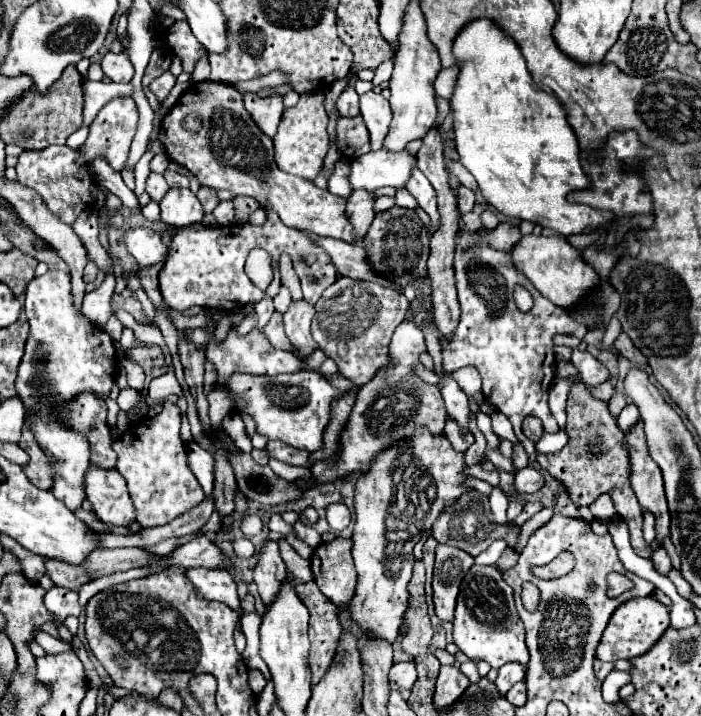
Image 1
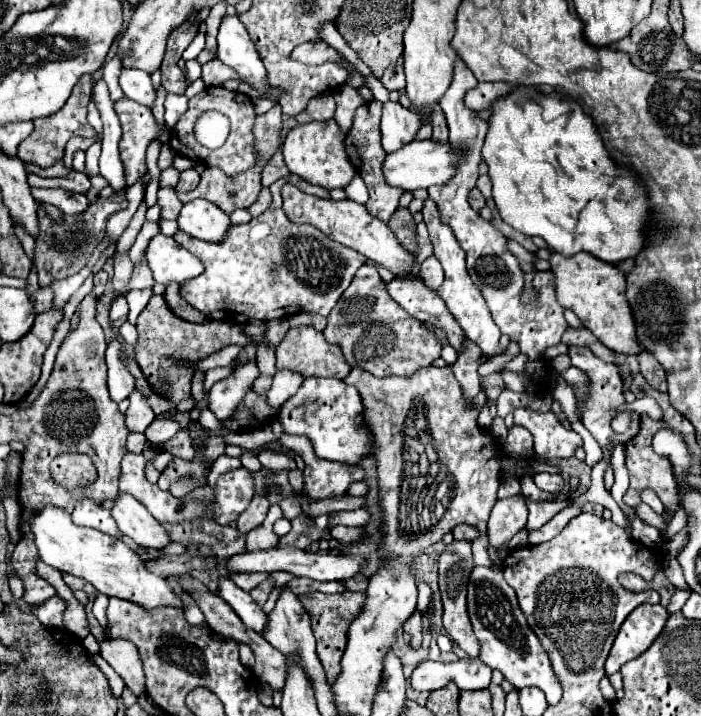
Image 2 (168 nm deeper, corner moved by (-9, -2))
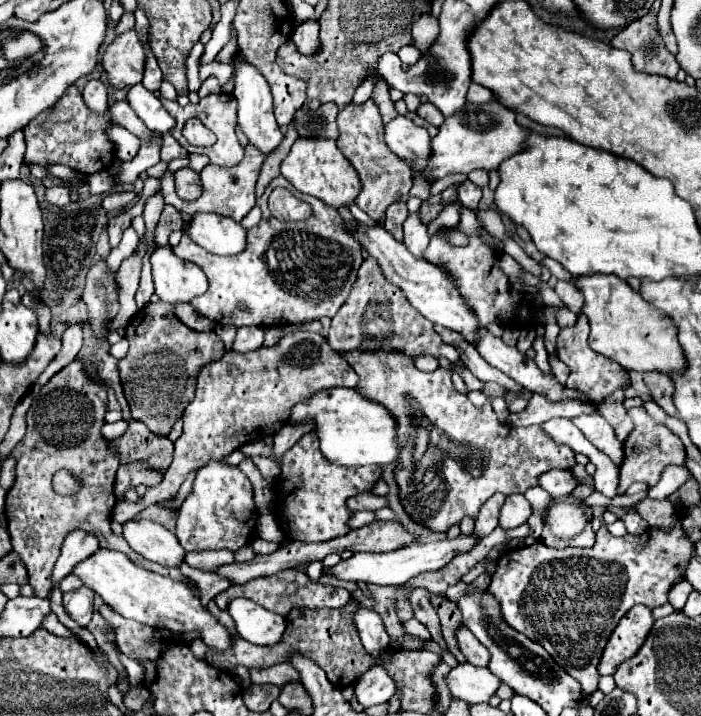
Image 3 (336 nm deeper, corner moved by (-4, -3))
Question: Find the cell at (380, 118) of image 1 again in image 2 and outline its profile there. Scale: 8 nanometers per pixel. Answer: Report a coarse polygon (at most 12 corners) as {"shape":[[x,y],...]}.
{"shape":[[393,101],[383,103],[383,149],[411,143],[419,115]]}

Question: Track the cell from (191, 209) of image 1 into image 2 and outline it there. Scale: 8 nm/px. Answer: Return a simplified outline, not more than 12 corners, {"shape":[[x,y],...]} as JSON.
{"shape":[[205,199],[179,213],[179,229],[203,241],[221,241],[229,215]]}

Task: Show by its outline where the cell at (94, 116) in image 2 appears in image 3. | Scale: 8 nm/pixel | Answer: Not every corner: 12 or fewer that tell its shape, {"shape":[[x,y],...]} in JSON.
{"shape":[[112,124],[106,135],[118,147],[117,156],[129,161],[141,142],[125,128]]}

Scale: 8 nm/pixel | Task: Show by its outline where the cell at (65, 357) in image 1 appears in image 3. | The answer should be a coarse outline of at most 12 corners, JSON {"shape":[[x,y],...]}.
{"shape":[[72,530],[52,572],[52,588],[98,550],[94,534]]}

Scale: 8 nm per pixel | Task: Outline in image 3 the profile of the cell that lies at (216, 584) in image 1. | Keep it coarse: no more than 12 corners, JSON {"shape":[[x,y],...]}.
{"shape":[[246,598],[228,606],[236,632],[250,644],[274,646],[286,618]]}

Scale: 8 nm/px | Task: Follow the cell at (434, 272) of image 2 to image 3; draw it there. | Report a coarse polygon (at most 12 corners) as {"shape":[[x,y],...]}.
{"shape":[[420,212],[404,222],[404,246],[422,256],[430,236]]}

